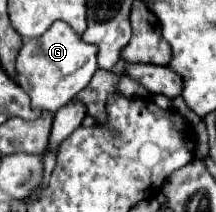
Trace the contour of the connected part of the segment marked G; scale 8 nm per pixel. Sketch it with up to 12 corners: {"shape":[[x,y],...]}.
{"shape":[[55,21],[17,57],[31,107],[57,113],[97,71],[97,47]]}

